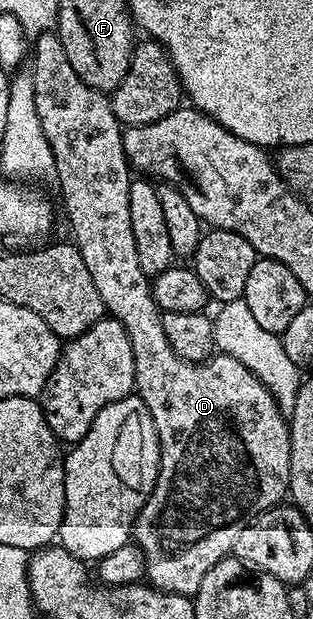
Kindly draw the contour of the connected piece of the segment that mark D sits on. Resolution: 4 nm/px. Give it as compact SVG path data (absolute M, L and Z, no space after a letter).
M47 31L37 38L38 46L33 46L32 61L34 57L34 69L29 70L32 79L32 87L36 87L36 111L40 114L40 127L44 127L44 135L52 147L54 156L54 172L56 182L62 188L62 205L66 208L66 221L70 224L72 244L78 248L80 255L84 259L84 264L88 266L88 275L92 275L92 283L96 283L96 291L102 300L102 308L114 320L119 321L128 331L128 343L132 343L132 355L134 356L134 389L136 395L148 407L148 411L154 420L154 426L158 432L158 443L162 446L162 458L158 464L158 478L154 484L154 490L150 493L150 498L144 503L142 510L138 512L138 519L134 523L133 540L142 549L142 554L146 560L145 580L156 589L162 589L165 593L175 593L181 597L193 598L197 593L200 583L204 583L204 575L216 567L225 557L231 556L236 547L236 538L244 527L248 527L255 517L260 516L265 509L272 509L287 496L290 487L290 427L287 414L276 403L276 399L236 359L232 359L227 353L218 353L206 358L205 361L189 361L176 351L168 343L168 335L164 335L164 323L162 322L162 310L158 308L151 278L140 267L140 259L136 255L136 235L132 235L132 207L130 206L130 183L132 180L132 166L126 159L124 143L122 142L123 126L119 125L116 115L110 106L110 99L107 94L98 89L88 87L80 75L72 68L72 63L68 60L68 54L64 51L64 43L60 43L57 32Z

